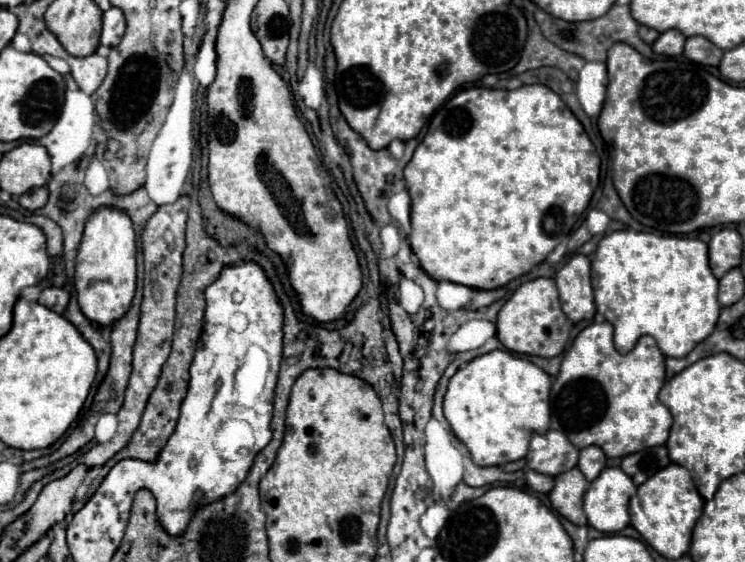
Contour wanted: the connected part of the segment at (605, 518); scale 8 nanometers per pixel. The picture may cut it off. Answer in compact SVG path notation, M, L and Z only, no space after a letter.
M607 467L591 483L583 503L591 527L601 533L617 533L629 525L629 499L637 493L631 477L619 467Z

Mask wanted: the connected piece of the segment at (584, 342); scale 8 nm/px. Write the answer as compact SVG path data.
M591 323L575 337L553 381L551 429L565 433L579 449L597 445L607 457L625 457L641 449L665 445L673 417L657 399L663 383L665 355L653 337L641 337L633 351L621 355L613 347L611 323Z

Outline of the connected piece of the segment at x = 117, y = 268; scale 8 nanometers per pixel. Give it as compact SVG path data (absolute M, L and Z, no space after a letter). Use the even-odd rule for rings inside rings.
M101 207L93 211L85 225L75 267L77 301L83 315L91 323L99 327L111 327L113 321L123 317L125 309L129 309L129 301L133 301L135 293L135 253L137 247L131 219L113 207Z

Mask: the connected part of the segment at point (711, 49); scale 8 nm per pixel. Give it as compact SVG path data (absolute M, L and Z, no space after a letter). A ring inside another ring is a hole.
M689 37L683 55L699 65L719 65L723 51L715 47L711 41L707 41L705 37Z

